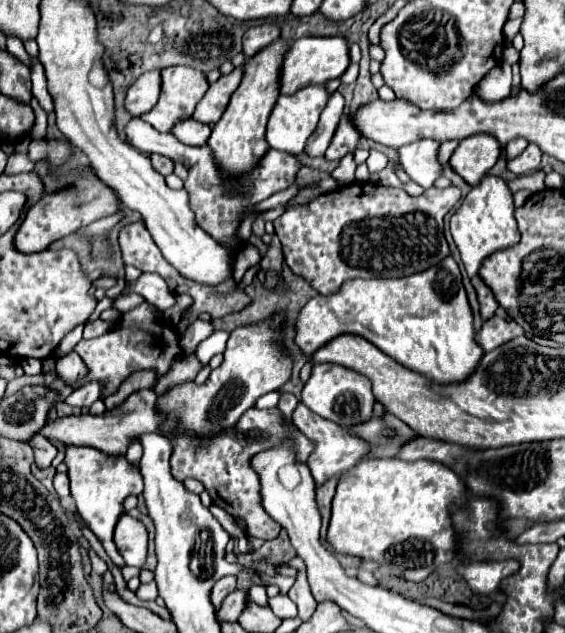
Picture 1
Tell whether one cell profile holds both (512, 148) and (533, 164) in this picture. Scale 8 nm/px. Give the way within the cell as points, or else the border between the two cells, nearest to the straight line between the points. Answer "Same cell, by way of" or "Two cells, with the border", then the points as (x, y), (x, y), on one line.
Two cells, with the border (508, 160), (512, 160), (513, 158), (519, 156), (519, 154), (522, 154), (525, 151), (525, 148), (528, 148), (528, 145), (530, 145), (530, 143)

